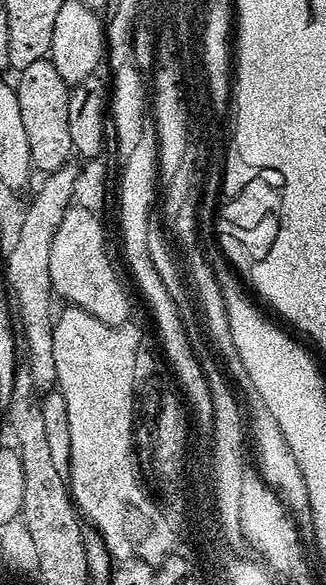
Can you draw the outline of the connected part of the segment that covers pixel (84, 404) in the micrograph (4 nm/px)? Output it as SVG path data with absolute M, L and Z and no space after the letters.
M64 307L55 318L52 338L56 385L66 399L66 415L70 418L70 467L66 475L75 504L87 520L88 517L92 520L91 528L99 533L112 558L119 562L142 559L156 567L167 558L165 549L172 543L172 535L136 484L132 458L129 457L128 401L135 395L132 390L132 353L136 353L136 333L140 328L136 323L107 325L85 309Z

